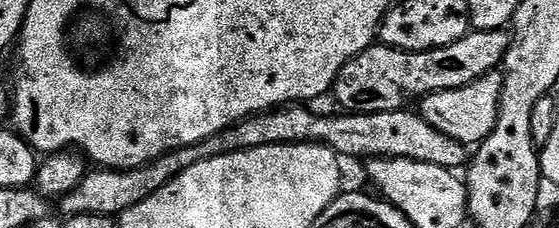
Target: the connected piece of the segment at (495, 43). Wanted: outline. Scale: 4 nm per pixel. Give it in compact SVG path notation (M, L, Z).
M469 30L466 37L462 37L454 45L446 45L429 51L400 51L397 47L373 45L367 47L362 54L350 60L340 70L336 79L334 96L341 103L343 110L348 113L369 115L383 111L399 111L405 106L407 99L419 101L426 95L433 95L446 89L462 89L484 75L497 70L504 62L504 54L508 51L510 35L503 31L474 31Z

